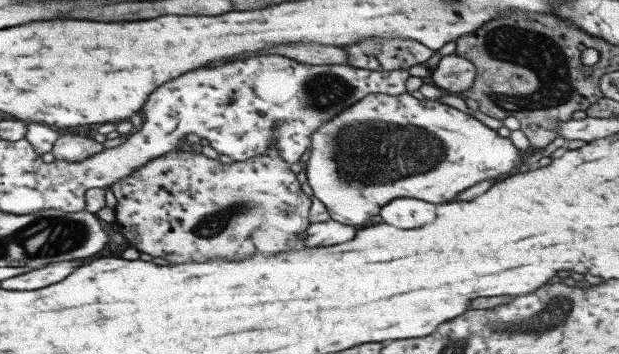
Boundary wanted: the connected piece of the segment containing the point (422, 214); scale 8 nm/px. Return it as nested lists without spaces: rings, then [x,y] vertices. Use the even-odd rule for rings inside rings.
[[[397,198],[381,208],[381,216],[383,222],[409,230],[433,222],[435,206],[417,198]]]

